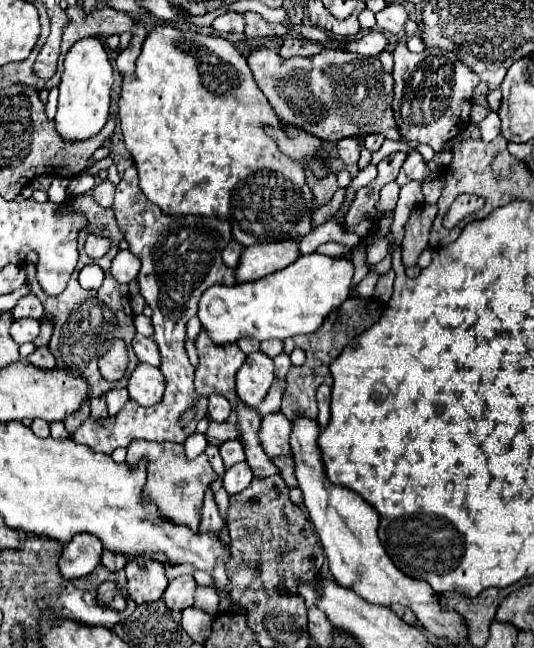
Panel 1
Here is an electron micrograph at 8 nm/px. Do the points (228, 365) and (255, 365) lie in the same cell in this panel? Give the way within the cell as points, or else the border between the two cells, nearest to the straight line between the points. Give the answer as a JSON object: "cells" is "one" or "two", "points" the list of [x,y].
{"cells":"two","points":[[238,400],[236,394],[236,374],[237,371],[239,371],[239,369],[245,364],[246,355]]}

